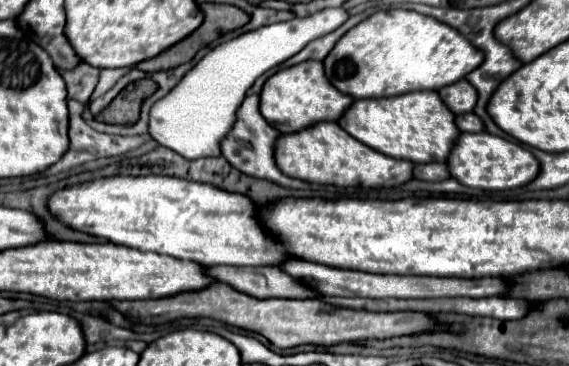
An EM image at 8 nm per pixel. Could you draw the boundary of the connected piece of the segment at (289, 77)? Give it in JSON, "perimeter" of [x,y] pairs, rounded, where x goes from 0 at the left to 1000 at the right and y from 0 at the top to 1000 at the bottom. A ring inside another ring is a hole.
{"perimeter":[[[534,167],[482,199],[457,254],[457,309],[492,363],[517,363],[562,331],[594,331],[594,320],[615,292],[622,270],[594,254],[569,205],[562,167]]]}

